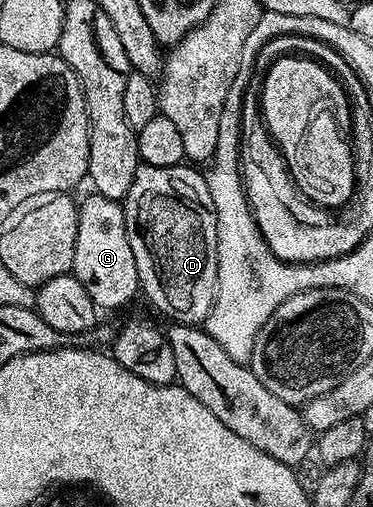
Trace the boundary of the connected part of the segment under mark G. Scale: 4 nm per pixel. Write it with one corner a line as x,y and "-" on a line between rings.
98,193
90,194
78,200
77,245
73,248
71,271
77,281
85,285
85,293
93,297
96,307
104,312
115,311
125,306
135,294
140,294
137,261
133,261
122,202

